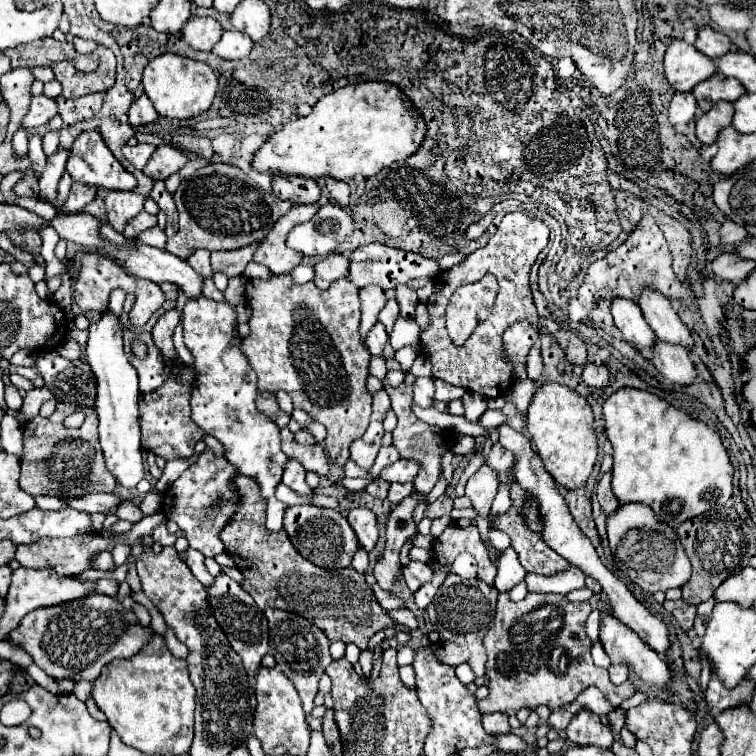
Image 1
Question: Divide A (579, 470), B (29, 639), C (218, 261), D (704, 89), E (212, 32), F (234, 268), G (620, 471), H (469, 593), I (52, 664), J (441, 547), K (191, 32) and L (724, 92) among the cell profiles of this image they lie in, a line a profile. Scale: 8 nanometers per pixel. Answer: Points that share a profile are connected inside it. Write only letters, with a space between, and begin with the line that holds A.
A
B I
C F
D L
E K
G
H
J

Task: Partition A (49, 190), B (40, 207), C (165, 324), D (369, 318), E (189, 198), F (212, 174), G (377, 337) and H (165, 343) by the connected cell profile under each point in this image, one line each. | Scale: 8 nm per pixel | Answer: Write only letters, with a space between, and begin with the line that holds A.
A
B
C H
D
E F
G

